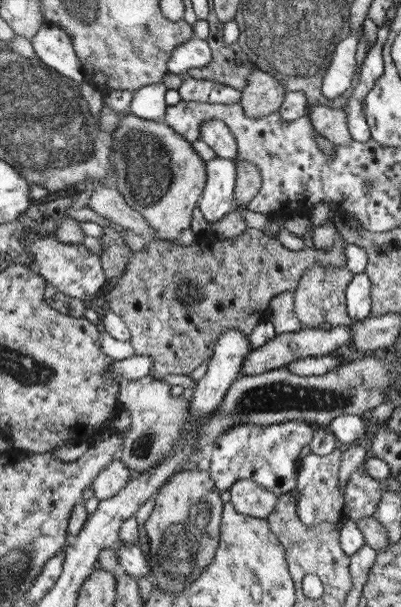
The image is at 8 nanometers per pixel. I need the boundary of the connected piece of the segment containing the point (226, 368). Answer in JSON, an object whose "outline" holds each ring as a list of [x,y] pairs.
{"outline":[[[229,327],[229,329],[223,329],[221,333],[217,333],[217,341],[215,341],[215,351],[209,359],[209,365],[207,365],[207,371],[205,375],[197,381],[197,387],[195,387],[195,393],[193,393],[193,403],[191,403],[191,413],[195,419],[201,419],[205,415],[209,415],[213,409],[217,409],[217,403],[221,403],[225,391],[229,389],[229,385],[239,377],[249,353],[253,351],[251,345],[249,345],[249,339],[247,339],[247,333],[243,333],[241,329],[235,329],[235,327]]]}

